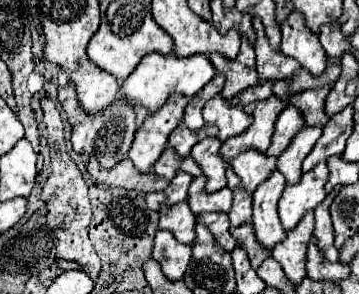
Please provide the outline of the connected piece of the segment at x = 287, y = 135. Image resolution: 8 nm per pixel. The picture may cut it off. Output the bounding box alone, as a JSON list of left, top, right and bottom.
[267,105,305,157]

